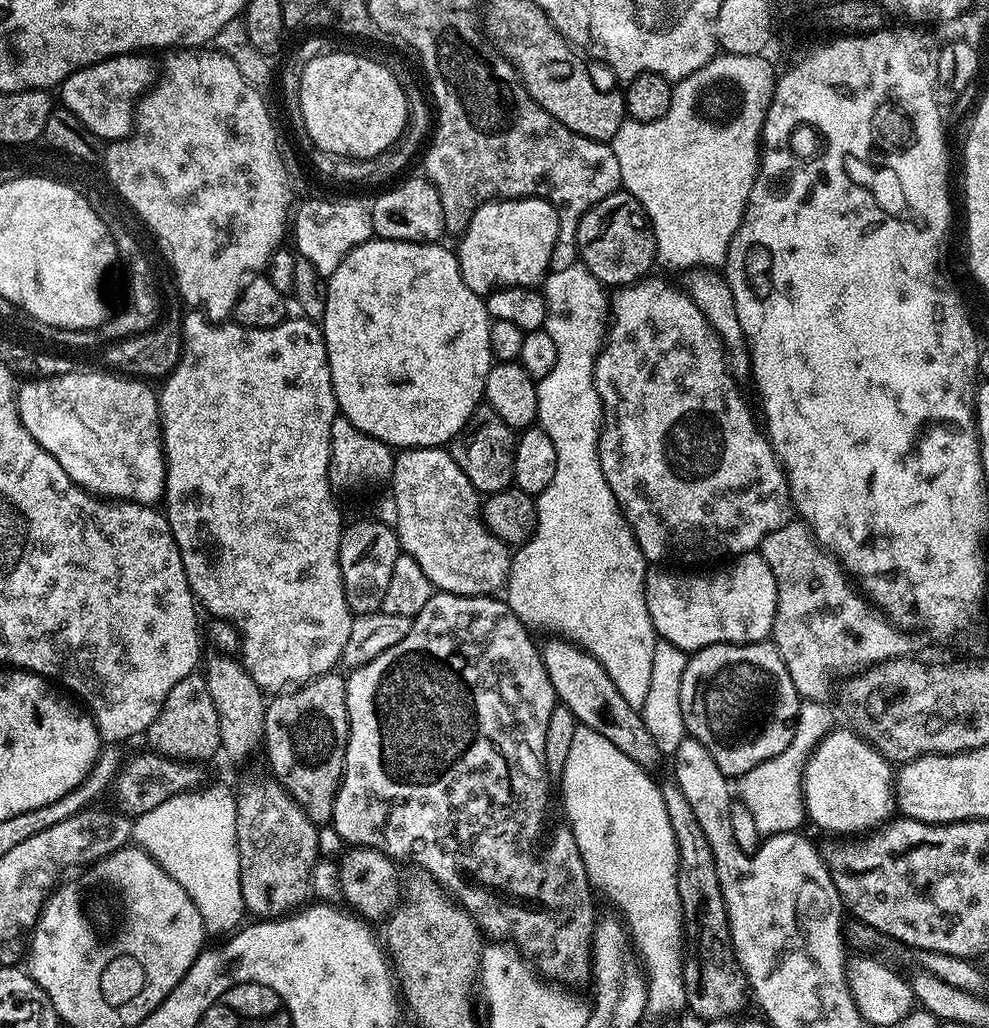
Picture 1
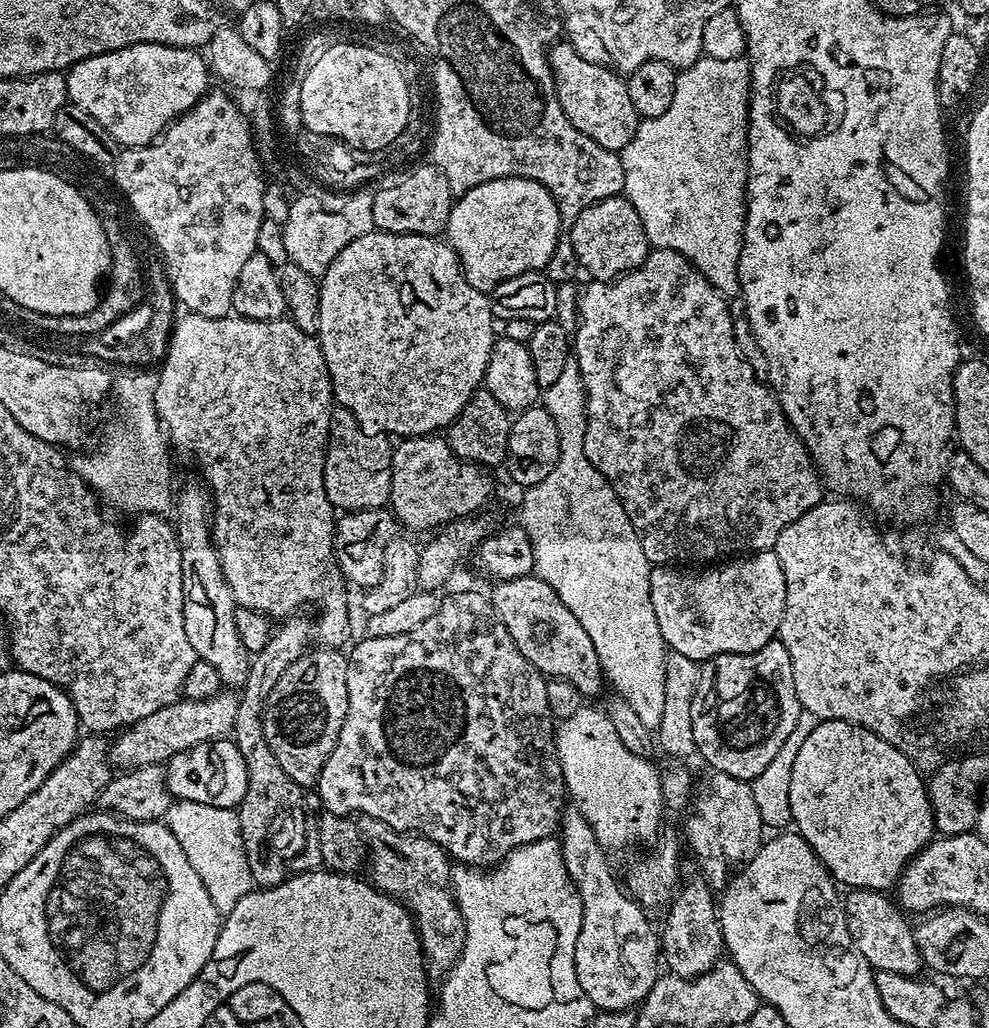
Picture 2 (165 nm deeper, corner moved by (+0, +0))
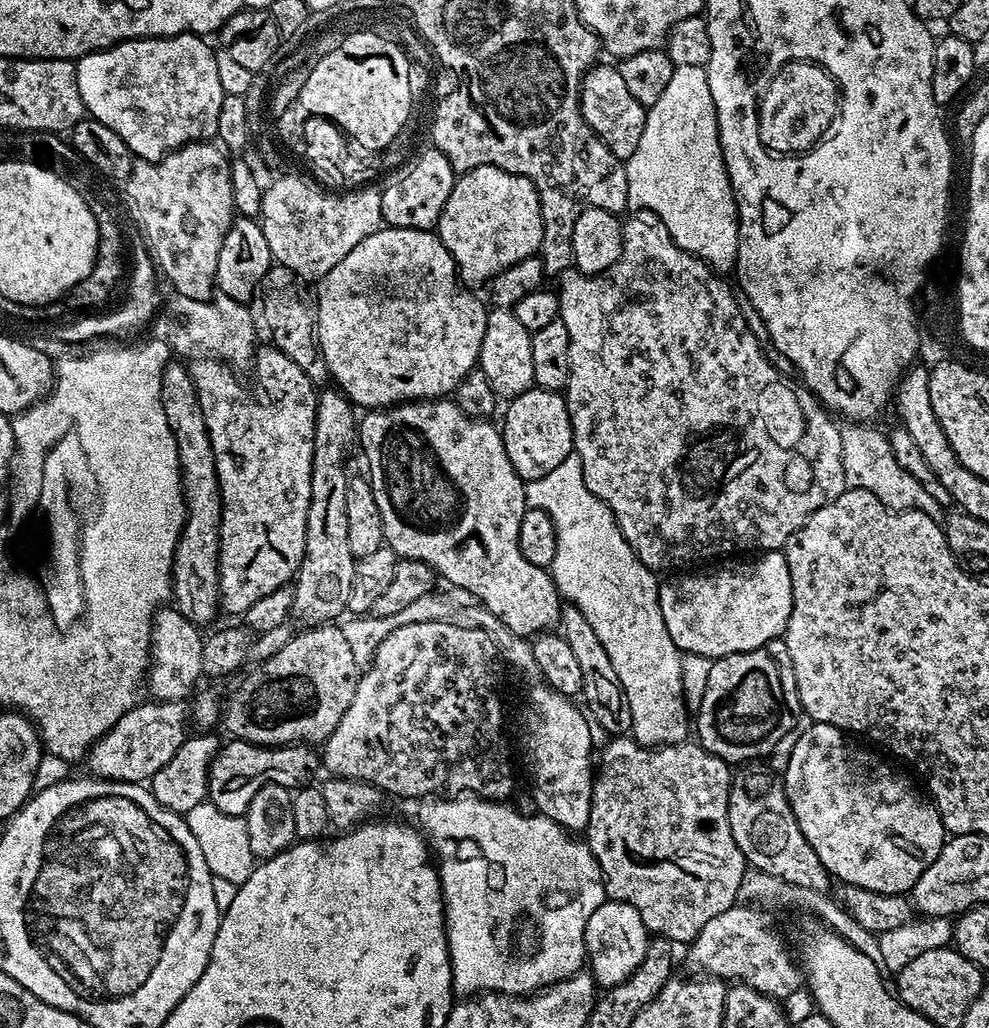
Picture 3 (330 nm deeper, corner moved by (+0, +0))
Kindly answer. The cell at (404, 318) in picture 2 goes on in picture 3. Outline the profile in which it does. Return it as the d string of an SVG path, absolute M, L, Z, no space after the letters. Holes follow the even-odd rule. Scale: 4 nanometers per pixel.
M381 226L370 238L362 238L330 274L323 278L323 291L318 291L317 308L318 318L316 320L316 342L319 344L319 353L328 367L329 377L336 380L335 387L343 392L353 405L364 410L383 410L398 404L414 400L434 400L447 397L455 393L460 380L467 372L477 367L480 358L480 347L482 346L482 334L486 334L486 322L488 321L489 309L483 299L475 300L469 289L462 283L457 271L456 263L452 255L446 250L446 246L440 241L435 231L429 230L406 230L405 228L390 228Z

